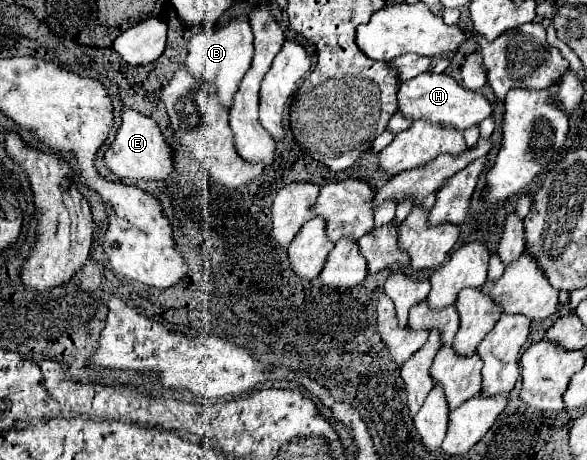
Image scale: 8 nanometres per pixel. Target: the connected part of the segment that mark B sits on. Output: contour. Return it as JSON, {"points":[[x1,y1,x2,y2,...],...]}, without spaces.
{"points":[[242,16,242,18,232,20,224,28,216,28,214,32,200,32,188,42,188,56,186,56,184,66,196,80,210,80,216,84,216,96,226,110,232,108,232,100,238,90,238,84,250,68,252,52,254,52,252,38,254,36,252,36,248,18]]}

